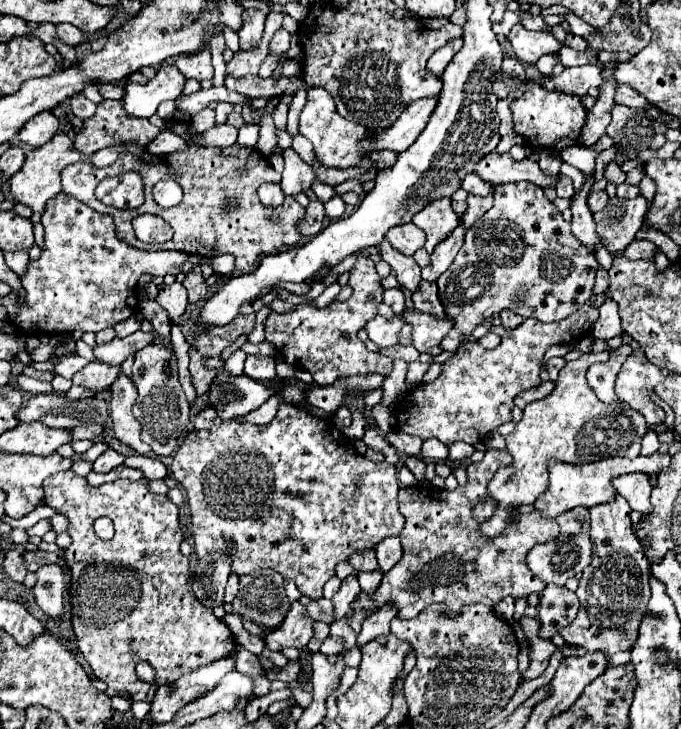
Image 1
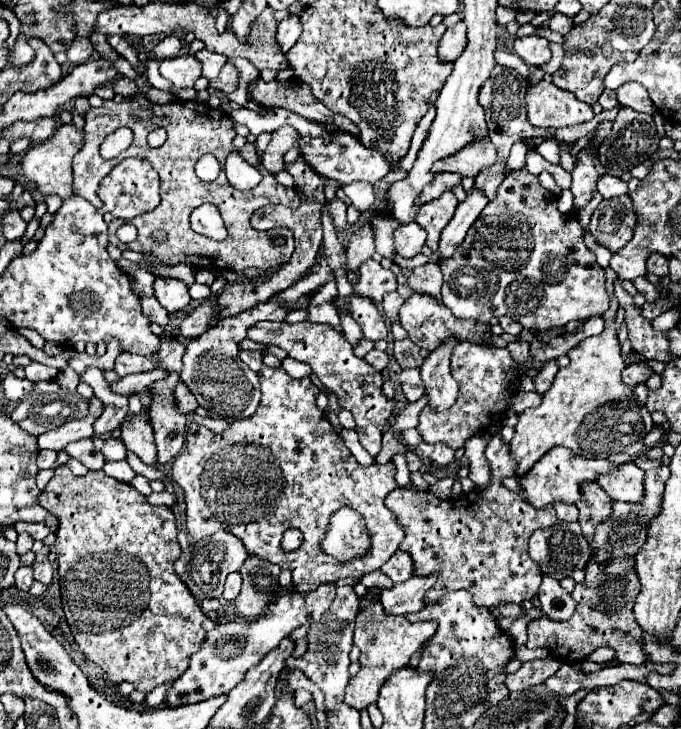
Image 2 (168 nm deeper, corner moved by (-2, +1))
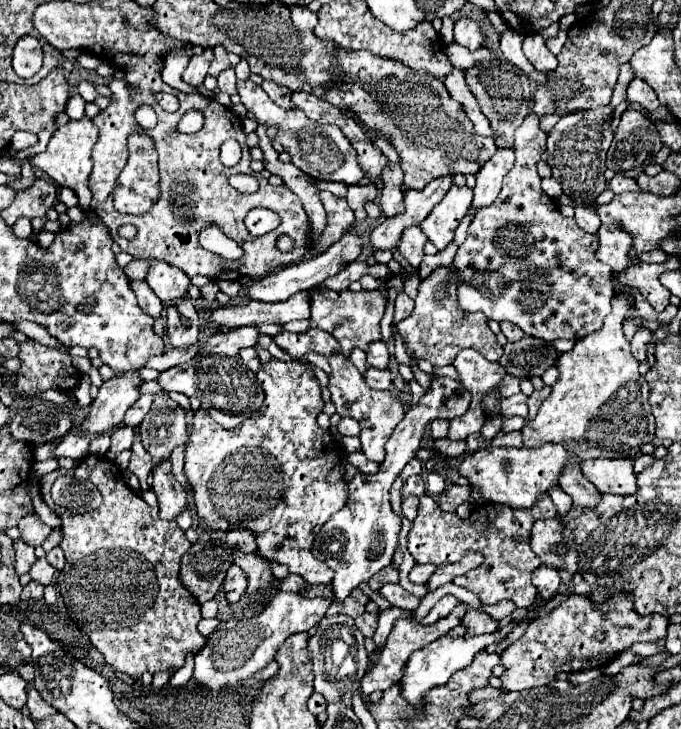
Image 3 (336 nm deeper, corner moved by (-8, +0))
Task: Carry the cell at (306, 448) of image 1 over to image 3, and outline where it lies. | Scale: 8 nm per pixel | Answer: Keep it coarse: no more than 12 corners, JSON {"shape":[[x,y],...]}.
{"shape":[[272,358],[264,402],[192,420],[184,474],[202,532],[248,528],[308,584],[348,500],[312,370]]}

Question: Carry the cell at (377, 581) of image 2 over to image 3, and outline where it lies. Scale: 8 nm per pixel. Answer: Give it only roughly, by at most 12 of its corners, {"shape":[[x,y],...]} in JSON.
{"shape":[[384,584],[380,594],[402,610],[414,610],[420,600],[400,584]]}

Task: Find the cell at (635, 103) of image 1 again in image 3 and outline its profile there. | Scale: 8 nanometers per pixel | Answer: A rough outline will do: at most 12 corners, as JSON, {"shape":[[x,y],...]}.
{"shape":[[634,78],[628,100],[650,112],[660,104],[656,92],[644,80]]}

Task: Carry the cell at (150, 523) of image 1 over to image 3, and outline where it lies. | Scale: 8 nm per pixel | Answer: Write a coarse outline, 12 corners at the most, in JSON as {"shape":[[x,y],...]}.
{"shape":[[120,468],[68,474],[104,498],[62,518],[72,616],[114,670],[176,672],[206,638],[178,578],[190,548]]}

